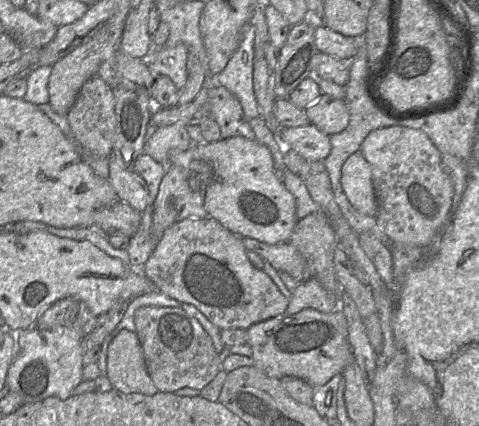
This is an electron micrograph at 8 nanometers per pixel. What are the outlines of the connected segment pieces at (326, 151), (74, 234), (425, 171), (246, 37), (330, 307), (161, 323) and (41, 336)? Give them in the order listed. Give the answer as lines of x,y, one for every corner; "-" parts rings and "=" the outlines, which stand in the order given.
312,124
282,128
278,135
286,149
296,151
306,160
323,161
331,152
330,137
=
97,225
77,228
56,228
48,226
47,231
60,237
66,237
78,241
89,241
107,255
113,258
118,258
126,264
130,263
127,250
112,247
108,240
109,235
=
391,126
370,133
360,151
372,169
379,227
394,245
429,246
450,219
454,196
439,150
424,132
=
246,23
241,41
225,68
215,75
220,85
239,101
247,120
260,116
260,109
253,87
255,29
=
316,278
302,281
289,299
286,314
293,315
306,308
323,313
332,312
339,307
339,295
328,292
=
142,306
134,314
135,333
141,344
147,371
161,392
181,388
203,389
222,370
220,354
202,325
183,309
169,306
=
38,319
33,326
15,332
17,354
8,370
9,392
17,394
23,403
35,403
51,396
67,399
83,379
83,336
72,325
39,329
37,323

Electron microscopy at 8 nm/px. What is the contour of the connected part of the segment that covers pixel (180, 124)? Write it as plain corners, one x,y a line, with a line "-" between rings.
178,121
171,125
151,128
145,152
159,163
168,165
172,150
185,150
192,144
186,127
183,121

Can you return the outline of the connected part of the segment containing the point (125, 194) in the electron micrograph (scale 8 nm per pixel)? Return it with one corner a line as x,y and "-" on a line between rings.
110,154
108,180
118,200
143,212
149,203
149,191
143,178
132,168
124,166

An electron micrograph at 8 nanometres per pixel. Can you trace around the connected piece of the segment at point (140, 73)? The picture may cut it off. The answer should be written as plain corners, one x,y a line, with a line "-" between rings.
120,49
102,62
97,74
112,90
138,87
150,90
156,78
150,72
146,59
130,56

